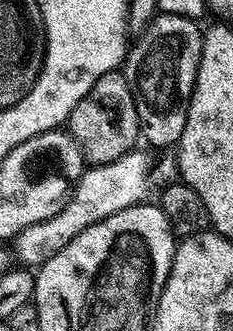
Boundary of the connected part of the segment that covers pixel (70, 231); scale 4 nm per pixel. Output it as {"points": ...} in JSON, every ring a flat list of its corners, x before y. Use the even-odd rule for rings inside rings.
{"points":[[133,148,119,159,110,163,91,165,82,175,81,182,74,187,69,198,62,203,62,210,56,216,48,216,48,220,40,220,40,224,28,224,24,232,16,239,18,250,37,268,48,261,60,248,72,244,84,228,92,228,100,220,112,216,129,206,137,206,147,201,146,193,150,190,150,158,141,148]]}

